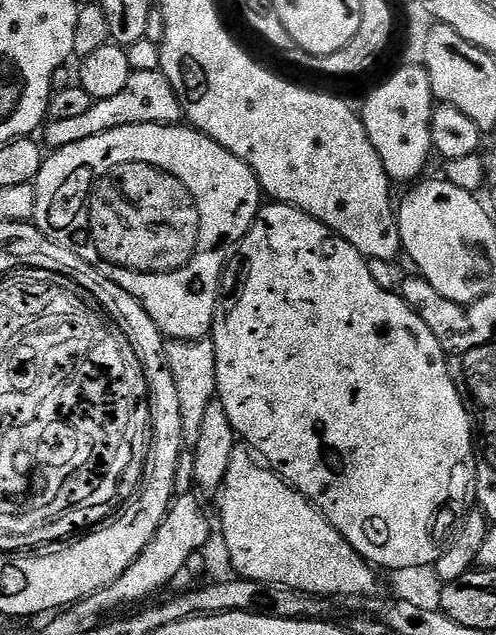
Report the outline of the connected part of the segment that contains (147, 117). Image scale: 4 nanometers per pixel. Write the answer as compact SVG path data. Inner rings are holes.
M133 71L130 81L126 81L125 87L115 97L106 97L93 101L90 109L79 117L66 117L65 119L52 119L43 128L43 142L49 143L49 148L65 147L66 145L78 145L78 141L86 141L86 137L98 137L110 129L118 129L122 125L138 125L139 123L170 123L179 124L184 119L184 107L179 97L174 93L174 85L164 76L163 71Z

